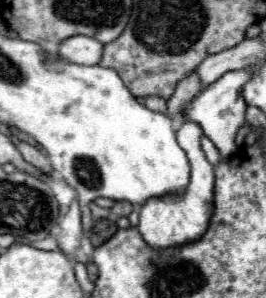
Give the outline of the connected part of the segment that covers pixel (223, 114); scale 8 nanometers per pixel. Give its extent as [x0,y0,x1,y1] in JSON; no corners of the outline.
[182,71,250,161]

